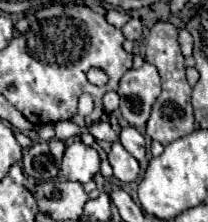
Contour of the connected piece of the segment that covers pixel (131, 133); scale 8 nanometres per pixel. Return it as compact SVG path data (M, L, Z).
M125 127L121 131L121 143L141 163L141 167L147 165L147 159L145 159L145 153L147 153L145 139L143 139L143 135L135 127Z

